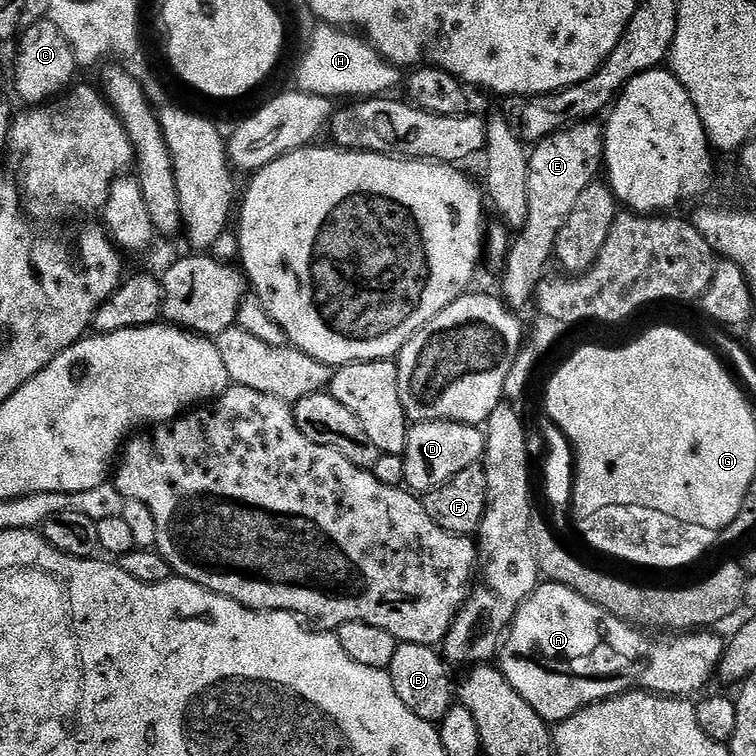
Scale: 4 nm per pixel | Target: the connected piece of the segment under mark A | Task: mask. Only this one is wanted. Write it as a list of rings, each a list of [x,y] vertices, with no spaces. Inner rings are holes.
[[[541,582],[524,599],[522,606],[516,609],[516,616],[512,619],[512,626],[508,629],[503,645],[498,653],[498,667],[510,682],[510,686],[514,686],[514,690],[518,690],[518,694],[522,694],[522,698],[526,698],[526,702],[530,702],[532,709],[549,725],[555,726],[563,722],[566,718],[578,714],[578,710],[582,710],[586,706],[620,696],[624,692],[652,692],[655,696],[674,696],[677,698],[692,698],[695,697],[695,692],[701,691],[700,693],[703,693],[705,691],[703,688],[711,682],[712,676],[714,680],[714,677],[717,675],[720,659],[726,649],[725,637],[715,636],[712,632],[715,631],[692,630],[687,634],[664,634],[661,635],[664,636],[661,640],[655,640],[652,637],[655,635],[630,625],[624,620],[619,620],[617,616],[611,616],[606,610],[594,606],[594,602],[582,598],[582,594],[578,594],[561,584]]]

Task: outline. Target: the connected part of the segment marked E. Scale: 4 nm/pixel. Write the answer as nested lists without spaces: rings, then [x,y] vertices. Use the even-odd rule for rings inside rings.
[[[596,122],[573,124],[563,132],[547,136],[531,149],[530,166],[530,214],[526,226],[519,229],[520,236],[511,241],[506,257],[504,292],[502,299],[509,308],[521,310],[533,303],[536,288],[549,271],[548,263],[554,260],[558,234],[570,219],[570,213],[582,190],[590,186],[601,175],[604,168],[604,128]],[[548,268],[548,269],[547,269]]]

